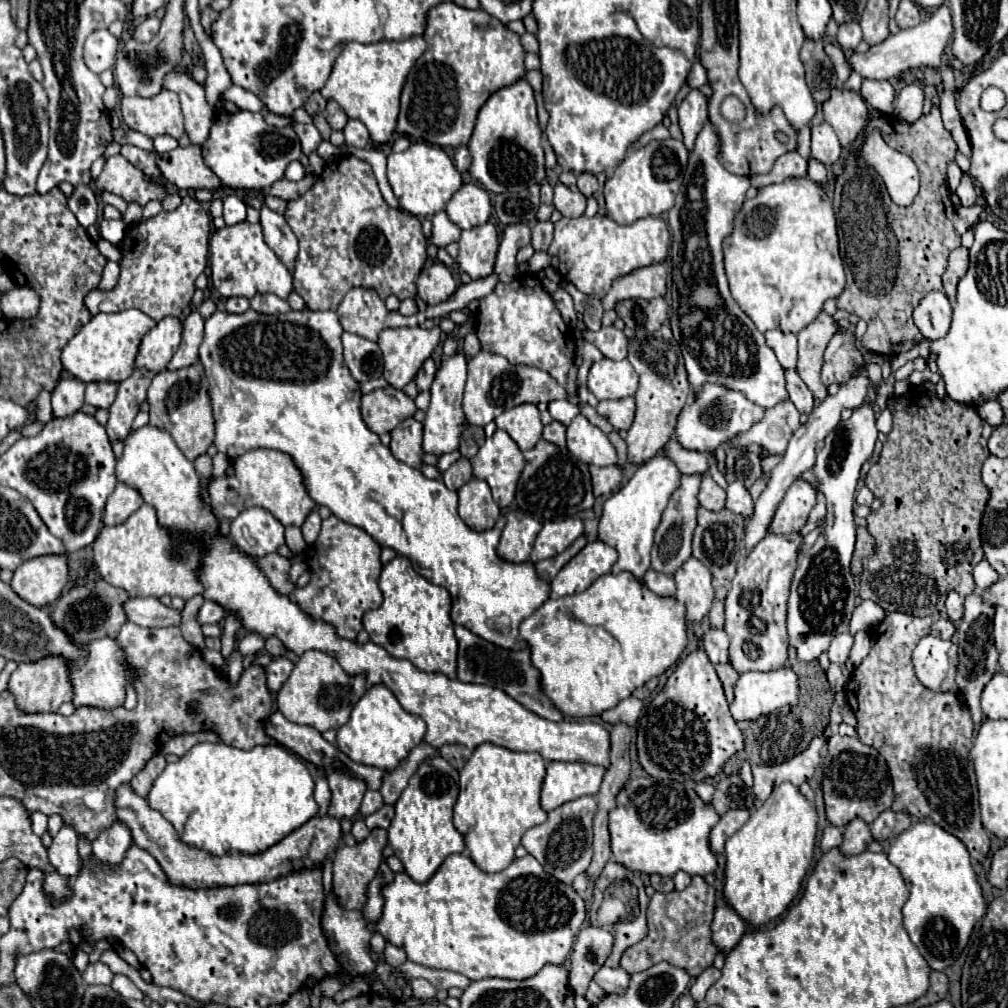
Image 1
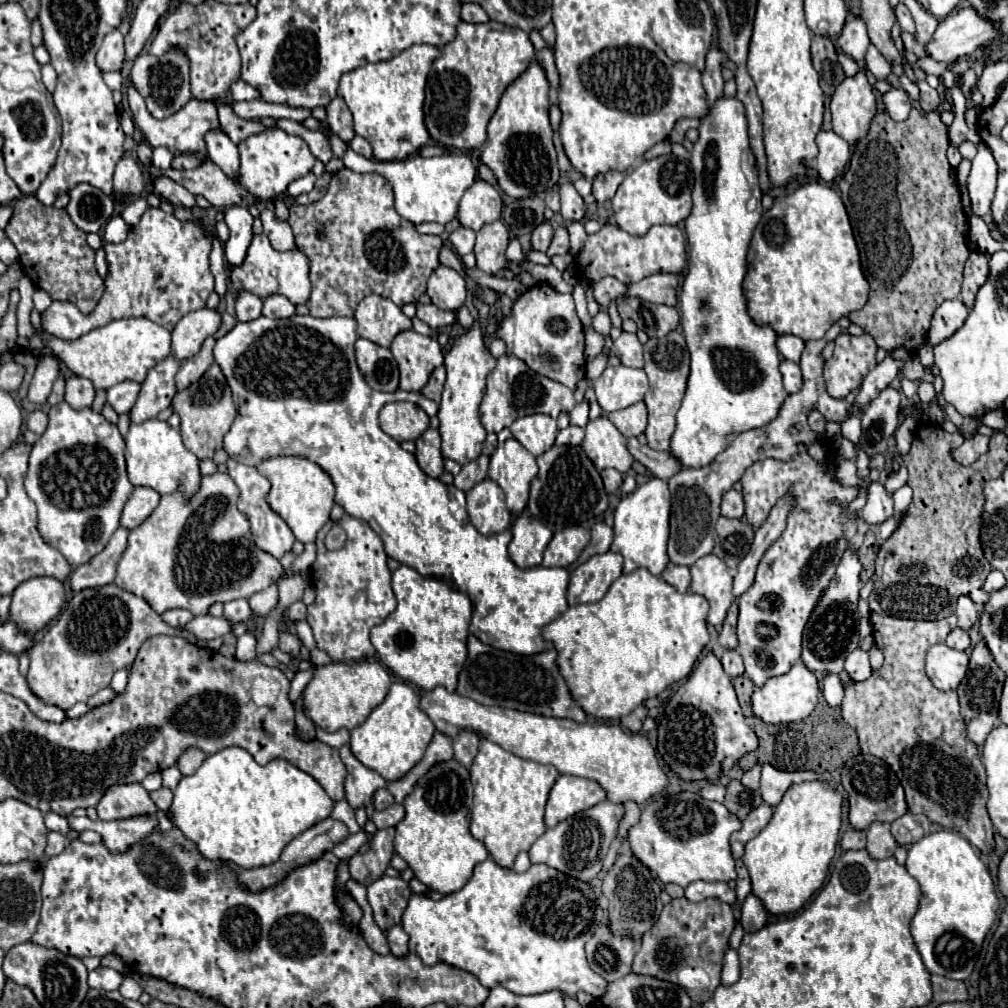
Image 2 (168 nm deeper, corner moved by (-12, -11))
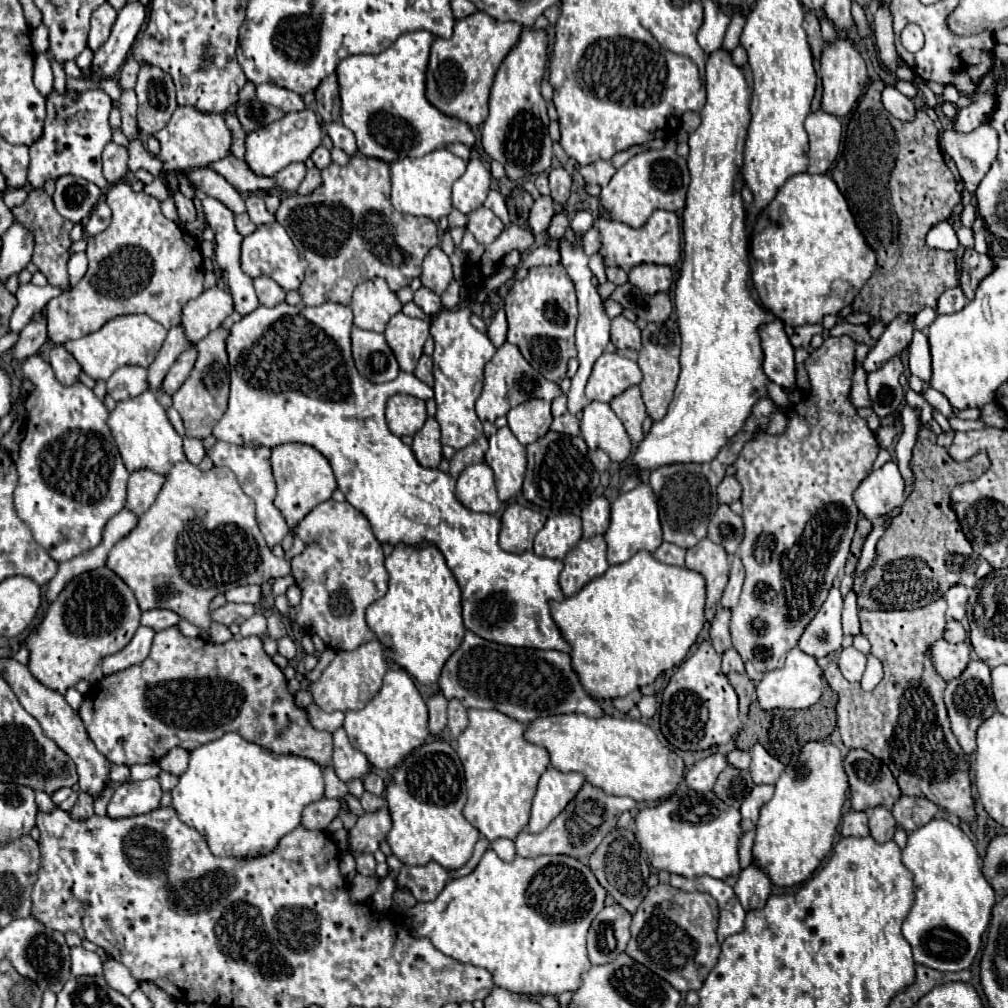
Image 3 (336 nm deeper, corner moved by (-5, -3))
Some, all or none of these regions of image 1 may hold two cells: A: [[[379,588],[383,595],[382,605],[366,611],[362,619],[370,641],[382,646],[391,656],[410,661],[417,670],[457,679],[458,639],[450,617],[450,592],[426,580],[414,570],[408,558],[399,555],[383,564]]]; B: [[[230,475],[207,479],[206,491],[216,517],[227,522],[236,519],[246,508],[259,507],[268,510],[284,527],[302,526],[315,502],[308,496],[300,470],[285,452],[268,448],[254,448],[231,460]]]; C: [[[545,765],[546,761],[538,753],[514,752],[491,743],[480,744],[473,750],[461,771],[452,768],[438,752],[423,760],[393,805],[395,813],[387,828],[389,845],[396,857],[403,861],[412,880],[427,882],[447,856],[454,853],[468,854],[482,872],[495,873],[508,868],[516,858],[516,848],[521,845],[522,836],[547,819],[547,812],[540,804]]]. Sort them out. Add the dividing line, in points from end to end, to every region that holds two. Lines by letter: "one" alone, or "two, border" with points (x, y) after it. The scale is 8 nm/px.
A: one
B: one
C: two, border (459, 771), (458, 793), (452, 808), (452, 825), (463, 838), (466, 852)

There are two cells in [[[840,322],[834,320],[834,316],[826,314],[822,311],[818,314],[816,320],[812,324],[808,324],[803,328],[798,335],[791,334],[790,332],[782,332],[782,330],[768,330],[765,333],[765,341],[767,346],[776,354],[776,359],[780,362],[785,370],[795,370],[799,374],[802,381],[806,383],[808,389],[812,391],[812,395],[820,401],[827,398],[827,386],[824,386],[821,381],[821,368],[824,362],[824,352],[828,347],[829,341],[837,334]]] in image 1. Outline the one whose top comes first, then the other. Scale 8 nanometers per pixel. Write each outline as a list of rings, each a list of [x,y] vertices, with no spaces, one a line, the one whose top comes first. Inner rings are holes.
[[[822,311],[812,324],[808,324],[797,335],[798,361],[795,372],[820,401],[827,398],[827,386],[821,381],[824,352],[829,341],[837,334],[840,324],[834,320],[834,316]]]
[[[777,329],[768,330],[765,333],[765,341],[785,370],[796,369],[798,361],[797,335]]]

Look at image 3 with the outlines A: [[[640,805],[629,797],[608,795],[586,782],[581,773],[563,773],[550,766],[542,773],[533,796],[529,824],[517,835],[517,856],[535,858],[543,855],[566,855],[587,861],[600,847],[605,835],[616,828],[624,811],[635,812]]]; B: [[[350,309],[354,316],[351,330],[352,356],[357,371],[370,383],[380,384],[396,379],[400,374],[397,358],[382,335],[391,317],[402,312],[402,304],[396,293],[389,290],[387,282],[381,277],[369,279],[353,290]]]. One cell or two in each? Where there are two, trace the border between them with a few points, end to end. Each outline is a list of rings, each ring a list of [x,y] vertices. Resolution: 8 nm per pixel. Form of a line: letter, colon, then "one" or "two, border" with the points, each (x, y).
A: two, border (585, 781), (576, 795), (545, 828), (539, 832), (526, 830)
B: two, border (354, 326), (373, 330), (381, 334)

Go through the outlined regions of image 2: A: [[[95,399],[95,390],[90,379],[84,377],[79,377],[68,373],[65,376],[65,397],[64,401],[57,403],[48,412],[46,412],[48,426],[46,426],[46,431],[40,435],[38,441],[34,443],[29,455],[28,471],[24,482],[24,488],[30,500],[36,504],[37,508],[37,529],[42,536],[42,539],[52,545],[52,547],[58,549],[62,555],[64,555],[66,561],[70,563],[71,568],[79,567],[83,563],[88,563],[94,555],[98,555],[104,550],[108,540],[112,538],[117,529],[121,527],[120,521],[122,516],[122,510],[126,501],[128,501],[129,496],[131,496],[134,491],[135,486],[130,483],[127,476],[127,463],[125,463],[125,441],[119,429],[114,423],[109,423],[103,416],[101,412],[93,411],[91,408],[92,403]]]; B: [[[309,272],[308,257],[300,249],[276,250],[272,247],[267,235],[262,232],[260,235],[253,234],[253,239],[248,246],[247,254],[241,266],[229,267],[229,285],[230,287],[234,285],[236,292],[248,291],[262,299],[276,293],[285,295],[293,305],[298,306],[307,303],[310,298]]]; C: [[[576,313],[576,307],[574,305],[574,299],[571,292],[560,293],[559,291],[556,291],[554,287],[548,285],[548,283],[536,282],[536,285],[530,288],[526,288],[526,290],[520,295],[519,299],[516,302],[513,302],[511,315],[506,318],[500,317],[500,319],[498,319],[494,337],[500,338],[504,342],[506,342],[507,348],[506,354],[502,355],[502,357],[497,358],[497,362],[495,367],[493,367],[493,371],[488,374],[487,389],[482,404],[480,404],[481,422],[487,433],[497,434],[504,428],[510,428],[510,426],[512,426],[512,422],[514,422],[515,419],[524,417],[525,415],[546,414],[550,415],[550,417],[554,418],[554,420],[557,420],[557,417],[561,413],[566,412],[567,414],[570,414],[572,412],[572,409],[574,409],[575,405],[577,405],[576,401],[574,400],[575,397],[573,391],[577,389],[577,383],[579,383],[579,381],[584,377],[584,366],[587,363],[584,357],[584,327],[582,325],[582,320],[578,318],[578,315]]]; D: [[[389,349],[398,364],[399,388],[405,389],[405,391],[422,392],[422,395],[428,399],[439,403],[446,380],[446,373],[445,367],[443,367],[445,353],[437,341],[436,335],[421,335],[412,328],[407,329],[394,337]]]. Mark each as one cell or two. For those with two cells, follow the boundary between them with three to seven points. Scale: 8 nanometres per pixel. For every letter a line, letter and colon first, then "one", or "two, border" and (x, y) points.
A: two, border (64, 401), (77, 409), (86, 406), (90, 407)
B: one
C: two, border (506, 354), (521, 358), (533, 370), (573, 390)
D: two, border (442, 365), (440, 364), (429, 375), (420, 389), (421, 391)

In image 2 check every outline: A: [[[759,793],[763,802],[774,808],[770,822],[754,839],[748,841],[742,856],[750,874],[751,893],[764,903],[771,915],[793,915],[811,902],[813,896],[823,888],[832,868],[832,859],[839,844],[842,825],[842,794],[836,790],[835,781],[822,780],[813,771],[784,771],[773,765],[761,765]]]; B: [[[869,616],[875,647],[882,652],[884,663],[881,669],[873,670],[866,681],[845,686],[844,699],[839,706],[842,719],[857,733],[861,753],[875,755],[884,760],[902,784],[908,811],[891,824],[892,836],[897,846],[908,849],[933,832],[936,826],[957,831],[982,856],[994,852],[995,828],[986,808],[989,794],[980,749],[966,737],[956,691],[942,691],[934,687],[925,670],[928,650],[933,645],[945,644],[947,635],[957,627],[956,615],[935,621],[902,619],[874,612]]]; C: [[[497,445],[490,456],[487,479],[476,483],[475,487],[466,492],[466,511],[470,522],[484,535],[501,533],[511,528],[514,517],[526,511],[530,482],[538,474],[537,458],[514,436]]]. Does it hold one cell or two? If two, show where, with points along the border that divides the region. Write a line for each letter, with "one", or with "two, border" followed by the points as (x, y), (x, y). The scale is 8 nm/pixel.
A: two, border (818, 778), (793, 783), (783, 793), (774, 807)
B: two, border (908, 810), (922, 813), (934, 826)
C: two, border (487, 478), (491, 478), (499, 486), (504, 495), (505, 506), (514, 516)

